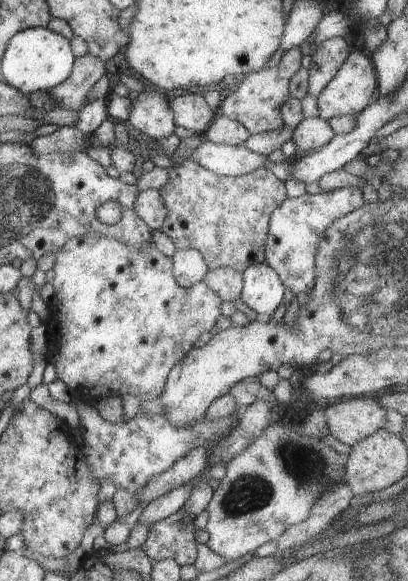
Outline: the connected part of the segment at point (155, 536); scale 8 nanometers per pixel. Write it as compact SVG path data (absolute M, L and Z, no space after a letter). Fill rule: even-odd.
M183 507L149 530L142 550L152 561L172 558L178 565L192 565L197 558L194 517ZM183 522L182 527L179 523Z

